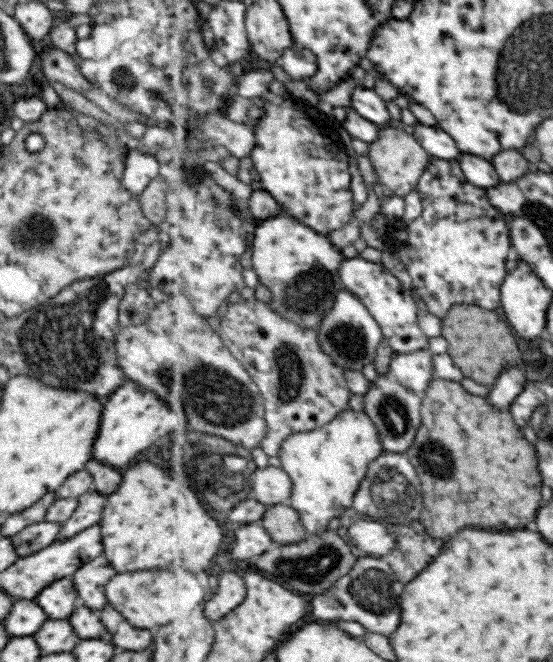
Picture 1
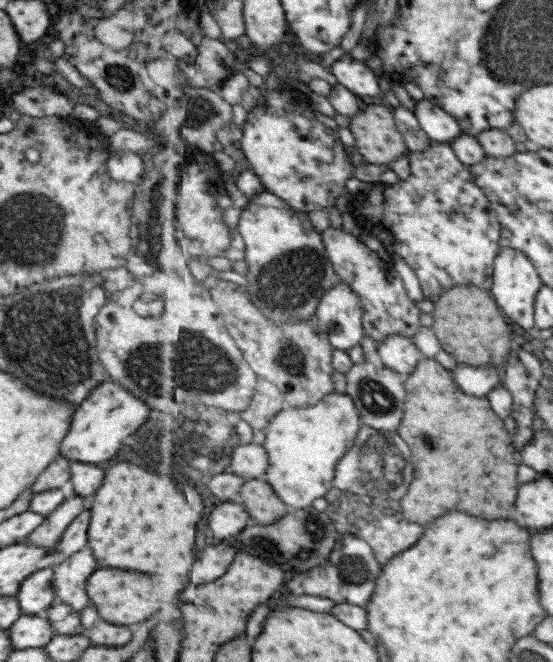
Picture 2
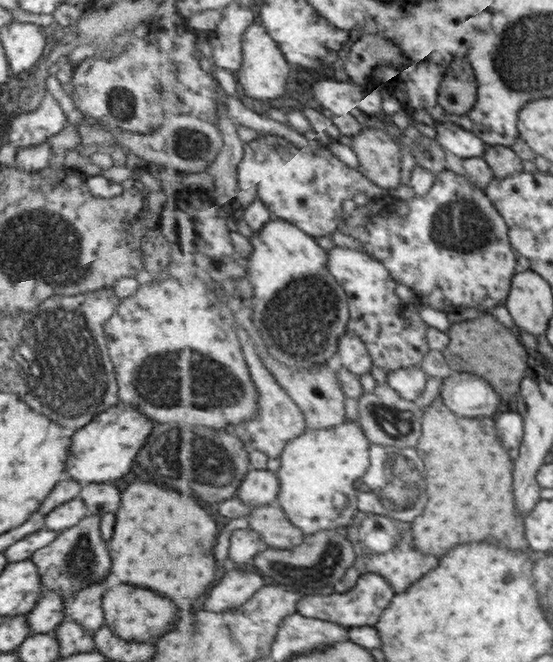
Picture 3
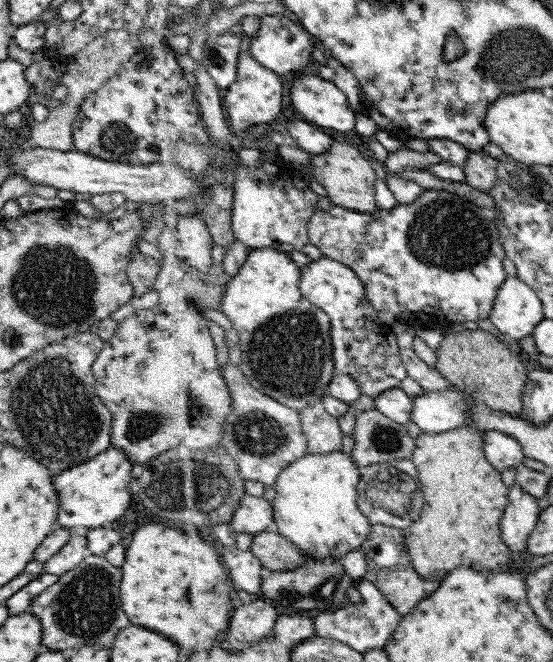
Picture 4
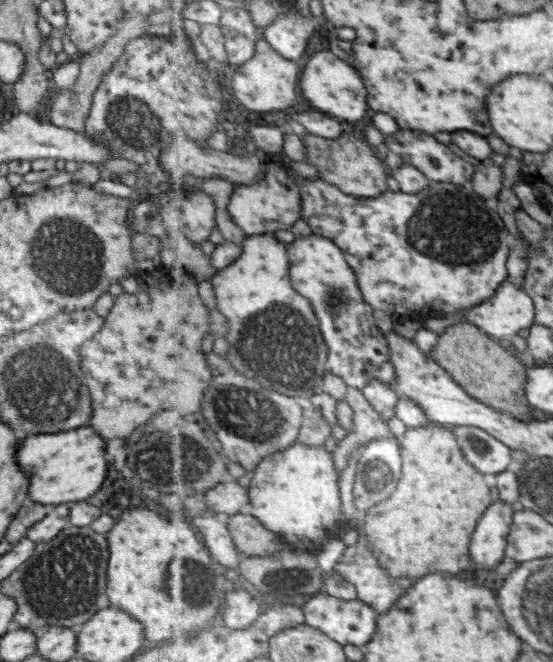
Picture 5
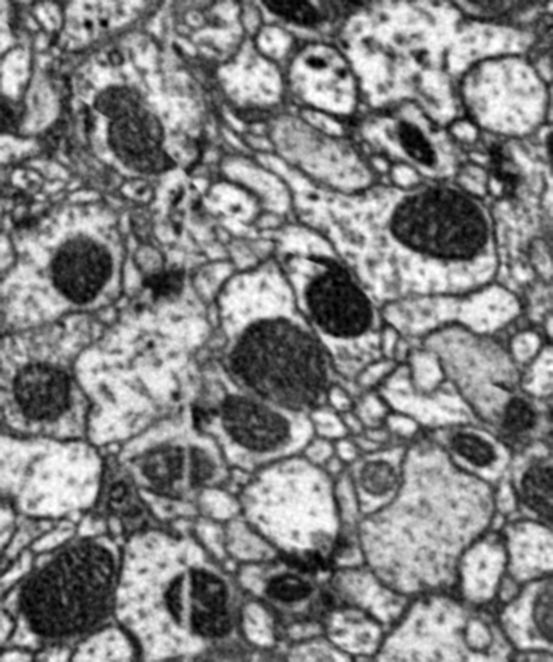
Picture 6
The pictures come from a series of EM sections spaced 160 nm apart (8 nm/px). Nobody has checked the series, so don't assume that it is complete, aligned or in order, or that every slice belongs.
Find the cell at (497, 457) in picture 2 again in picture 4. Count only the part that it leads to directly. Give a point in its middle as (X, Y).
(465, 495)

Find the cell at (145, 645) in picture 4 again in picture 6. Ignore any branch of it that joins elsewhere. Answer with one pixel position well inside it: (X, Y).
(106, 657)

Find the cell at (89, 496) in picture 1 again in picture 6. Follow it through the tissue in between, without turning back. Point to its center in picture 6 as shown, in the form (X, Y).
(68, 596)

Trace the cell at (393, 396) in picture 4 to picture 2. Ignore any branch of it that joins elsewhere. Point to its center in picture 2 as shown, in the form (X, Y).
(400, 353)

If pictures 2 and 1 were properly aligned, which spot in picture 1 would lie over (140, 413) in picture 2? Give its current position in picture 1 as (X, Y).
(151, 425)

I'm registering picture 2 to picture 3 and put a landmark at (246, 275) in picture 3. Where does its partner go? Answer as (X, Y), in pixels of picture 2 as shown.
(229, 253)

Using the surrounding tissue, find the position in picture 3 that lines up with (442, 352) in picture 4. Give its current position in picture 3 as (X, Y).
(447, 340)

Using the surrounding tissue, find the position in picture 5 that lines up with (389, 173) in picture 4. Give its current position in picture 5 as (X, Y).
(399, 163)

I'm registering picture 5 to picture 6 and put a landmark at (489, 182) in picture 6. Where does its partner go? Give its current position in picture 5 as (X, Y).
(498, 189)

